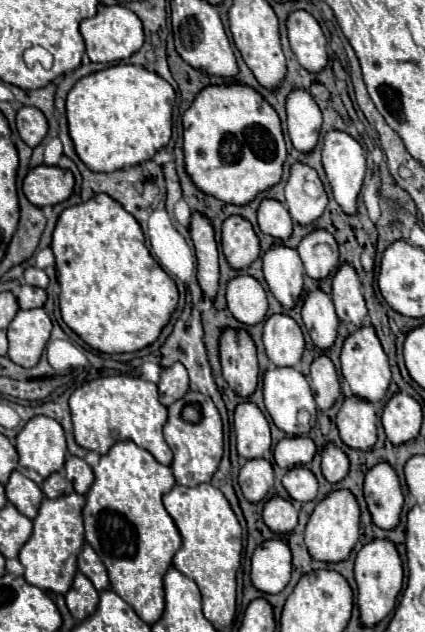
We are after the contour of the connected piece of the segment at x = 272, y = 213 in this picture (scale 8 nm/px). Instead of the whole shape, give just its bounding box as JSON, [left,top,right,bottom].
[258,200,292,240]

